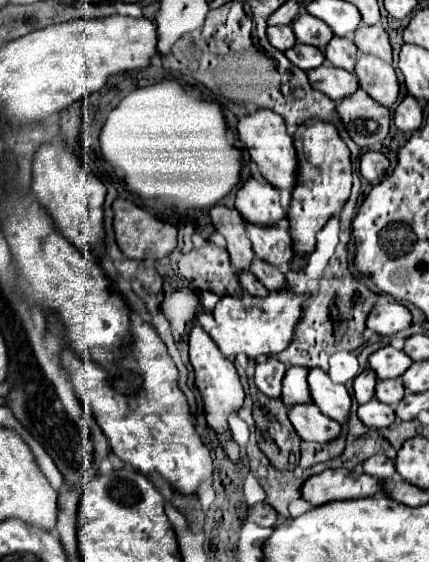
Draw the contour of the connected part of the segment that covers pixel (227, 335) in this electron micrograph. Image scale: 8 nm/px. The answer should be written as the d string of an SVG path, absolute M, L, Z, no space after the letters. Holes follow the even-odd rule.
M287 286L279 292L271 292L267 298L251 298L251 296L221 298L217 302L217 306L213 308L213 318L217 322L217 328L213 328L209 332L209 336L213 338L217 348L231 360L237 354L245 354L251 360L255 360L261 354L277 354L291 342L293 328L295 328L297 320L301 318L299 302L301 302L301 298L293 292L291 286ZM239 302L259 302L259 304L253 306L251 310L247 310L247 308L239 310Z

